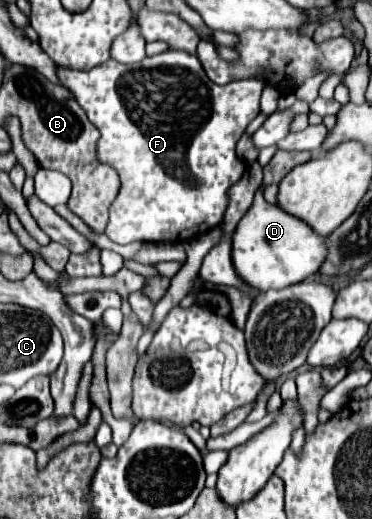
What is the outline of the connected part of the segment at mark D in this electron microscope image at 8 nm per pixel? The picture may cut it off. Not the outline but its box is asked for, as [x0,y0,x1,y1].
[233,191,329,289]

